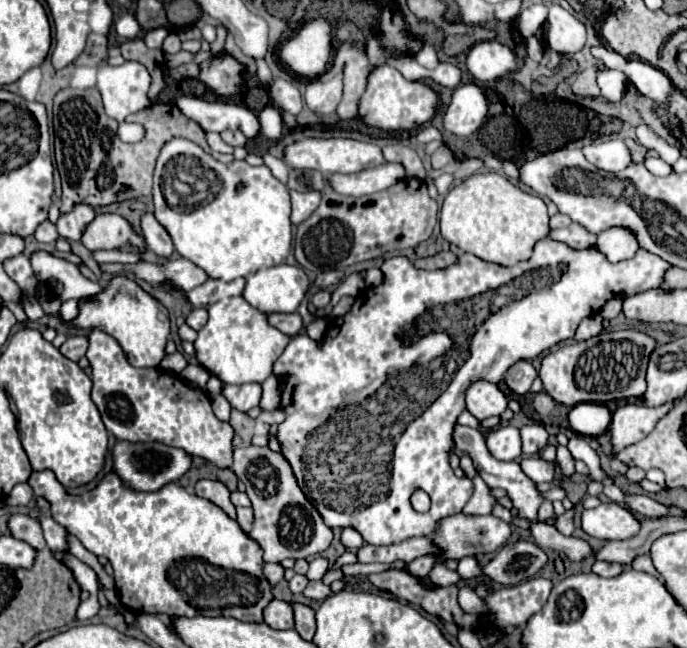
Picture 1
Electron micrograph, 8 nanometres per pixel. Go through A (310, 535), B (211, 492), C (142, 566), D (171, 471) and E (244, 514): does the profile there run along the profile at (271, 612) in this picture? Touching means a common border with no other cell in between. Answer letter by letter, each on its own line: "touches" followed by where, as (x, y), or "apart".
A: apart
B: apart
C: touches (264, 608)
D: apart
E: apart

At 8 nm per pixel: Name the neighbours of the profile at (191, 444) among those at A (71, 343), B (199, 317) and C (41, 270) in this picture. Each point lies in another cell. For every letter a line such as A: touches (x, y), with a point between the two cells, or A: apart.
A: touches (87, 345)
B: apart
C: apart

